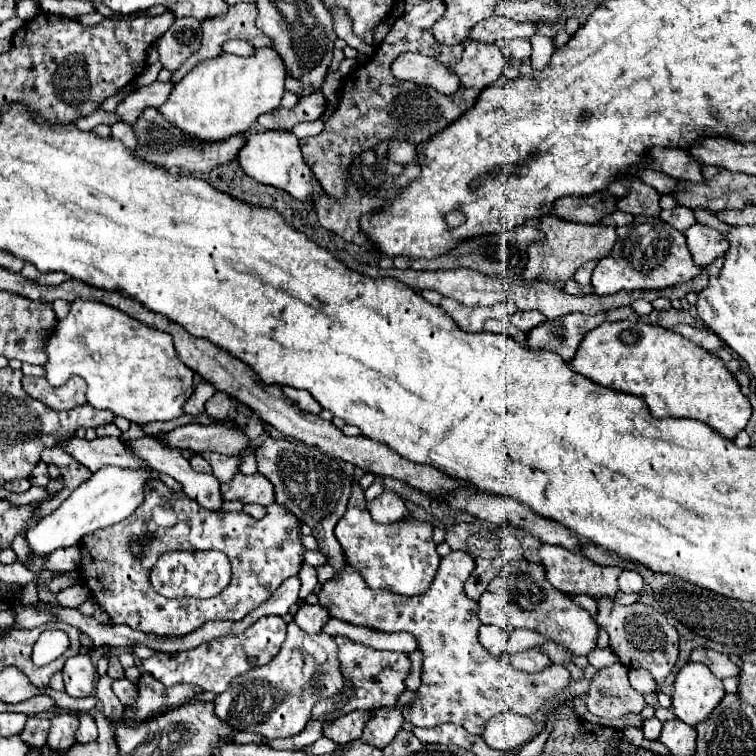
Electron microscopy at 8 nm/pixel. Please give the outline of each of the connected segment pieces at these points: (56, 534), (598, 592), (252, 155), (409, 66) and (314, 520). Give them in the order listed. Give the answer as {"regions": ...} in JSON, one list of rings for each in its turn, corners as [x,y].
{"regions":[[[[100,468],[96,474],[92,474],[86,482],[82,482],[62,504],[56,508],[50,516],[42,518],[34,528],[26,532],[28,550],[36,558],[44,558],[50,552],[58,548],[78,546],[82,536],[92,534],[100,528],[108,528],[112,524],[118,524],[126,520],[144,500],[144,484],[152,478],[158,478],[152,470],[128,470],[128,468]]],[[[542,544],[540,550],[540,560],[544,564],[546,570],[546,578],[550,580],[552,586],[556,586],[560,592],[564,594],[588,594],[592,598],[600,598],[600,596],[610,596],[614,598],[618,592],[618,574],[622,572],[618,566],[600,566],[592,560],[588,560],[586,556],[578,554],[578,552],[570,552],[562,546],[556,544]]],[[[270,130],[270,132],[256,132],[256,134],[248,136],[244,148],[240,150],[238,162],[244,168],[244,172],[248,176],[252,176],[254,180],[258,180],[262,184],[270,184],[280,190],[286,190],[290,196],[294,196],[300,202],[302,200],[308,202],[308,200],[312,200],[314,194],[324,192],[322,186],[318,184],[318,180],[314,178],[314,172],[302,160],[298,138],[290,132]]],[[[400,54],[392,66],[392,76],[398,80],[412,80],[416,84],[434,86],[442,94],[454,94],[458,90],[458,80],[448,72],[436,58],[424,58],[422,54]]],[[[266,438],[256,450],[256,462],[258,472],[272,482],[276,502],[292,512],[302,524],[312,528],[312,536],[318,540],[318,550],[328,558],[336,576],[344,572],[344,568],[348,568],[348,560],[334,536],[334,526],[346,512],[352,482],[344,478],[340,470],[330,466],[330,458],[324,452],[288,438]]]]}

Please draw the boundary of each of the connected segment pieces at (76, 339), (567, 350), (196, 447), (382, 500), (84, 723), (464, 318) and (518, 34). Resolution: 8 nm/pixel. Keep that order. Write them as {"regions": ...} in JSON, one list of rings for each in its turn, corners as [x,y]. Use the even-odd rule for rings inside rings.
{"regions":[[[[74,300],[70,304],[70,314],[64,320],[58,320],[56,332],[46,346],[46,380],[52,386],[64,384],[70,376],[82,376],[88,384],[88,404],[94,408],[104,408],[116,416],[124,416],[130,422],[146,424],[152,420],[174,420],[184,416],[184,404],[194,394],[194,372],[180,362],[176,356],[172,336],[154,328],[140,324],[128,314],[106,306],[102,302],[84,302]]],[[[568,314],[560,320],[546,320],[528,332],[528,348],[530,350],[550,350],[560,354],[566,362],[570,362],[576,354],[582,338],[596,326],[606,320],[604,314]]],[[[186,424],[178,426],[162,436],[158,436],[168,448],[190,450],[190,452],[206,452],[214,450],[220,454],[240,454],[248,448],[248,438],[240,430],[240,426],[202,426],[202,424]]],[[[384,492],[376,500],[368,502],[368,508],[370,508],[372,518],[376,522],[384,522],[384,524],[400,522],[400,520],[406,520],[410,516],[406,504],[392,492]]],[[[82,714],[80,716],[80,726],[76,730],[76,742],[92,742],[96,740],[98,730],[94,724],[94,718],[90,714]]],[[[444,298],[440,302],[440,306],[456,322],[456,326],[464,332],[480,332],[484,322],[488,318],[494,318],[492,308],[468,308],[468,306],[462,306],[460,302],[456,302],[452,298]]],[[[490,16],[478,22],[466,36],[470,42],[496,44],[496,40],[512,40],[512,38],[530,38],[536,34],[536,26],[530,22],[516,22],[504,16]]]]}

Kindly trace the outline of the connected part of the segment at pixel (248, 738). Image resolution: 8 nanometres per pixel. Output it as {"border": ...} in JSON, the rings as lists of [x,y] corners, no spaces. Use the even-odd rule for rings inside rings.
{"border":[[[236,730],[236,742],[240,742],[240,744],[263,744],[264,737],[257,733],[250,732],[240,732],[240,730]]]}

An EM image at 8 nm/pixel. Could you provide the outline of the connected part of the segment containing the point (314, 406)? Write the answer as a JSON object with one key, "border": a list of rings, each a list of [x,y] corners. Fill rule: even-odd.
{"border":[[[282,386],[282,392],[304,412],[312,412],[312,414],[318,414],[322,408],[320,404],[306,392],[306,390],[296,390],[296,388],[290,388],[290,386]]]}

